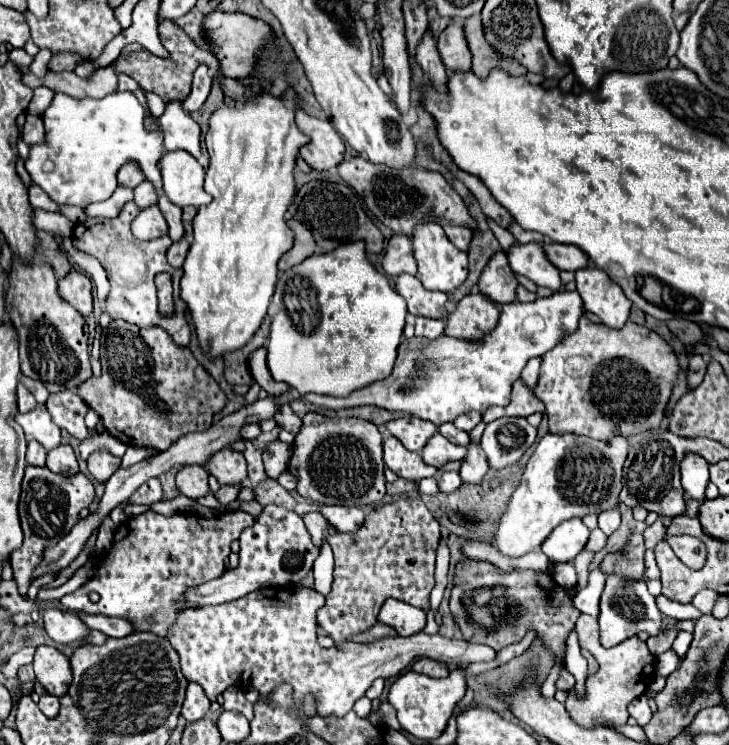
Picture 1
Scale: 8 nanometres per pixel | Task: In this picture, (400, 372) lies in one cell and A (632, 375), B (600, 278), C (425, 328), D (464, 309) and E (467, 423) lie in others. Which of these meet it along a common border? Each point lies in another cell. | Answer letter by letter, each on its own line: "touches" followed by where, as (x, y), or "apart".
A: touches (563, 336)
B: touches (582, 300)
C: touches (427, 337)
D: touches (481, 338)
E: touches (467, 411)

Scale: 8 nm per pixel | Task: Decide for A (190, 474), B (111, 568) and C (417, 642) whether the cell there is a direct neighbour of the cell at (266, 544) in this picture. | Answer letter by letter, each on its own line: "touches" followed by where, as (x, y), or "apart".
A: apart
B: touches (195, 585)
C: touches (234, 599)

